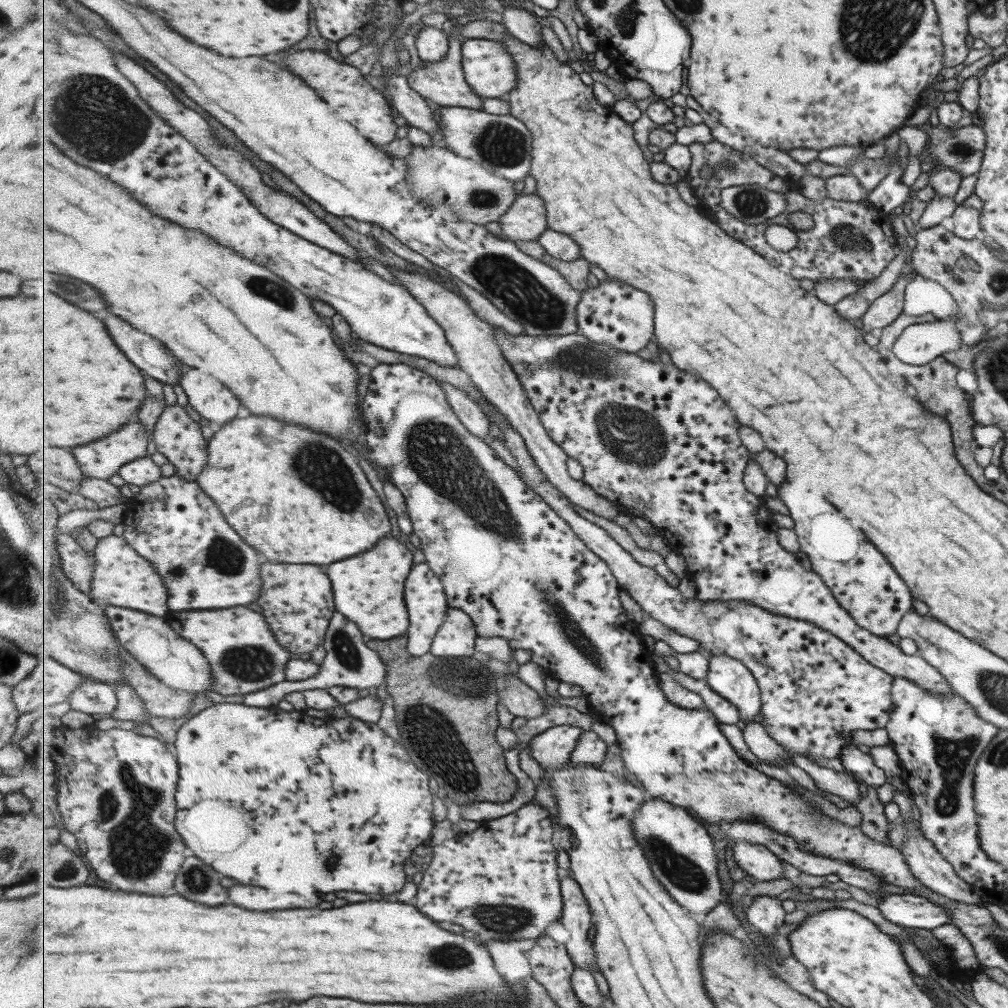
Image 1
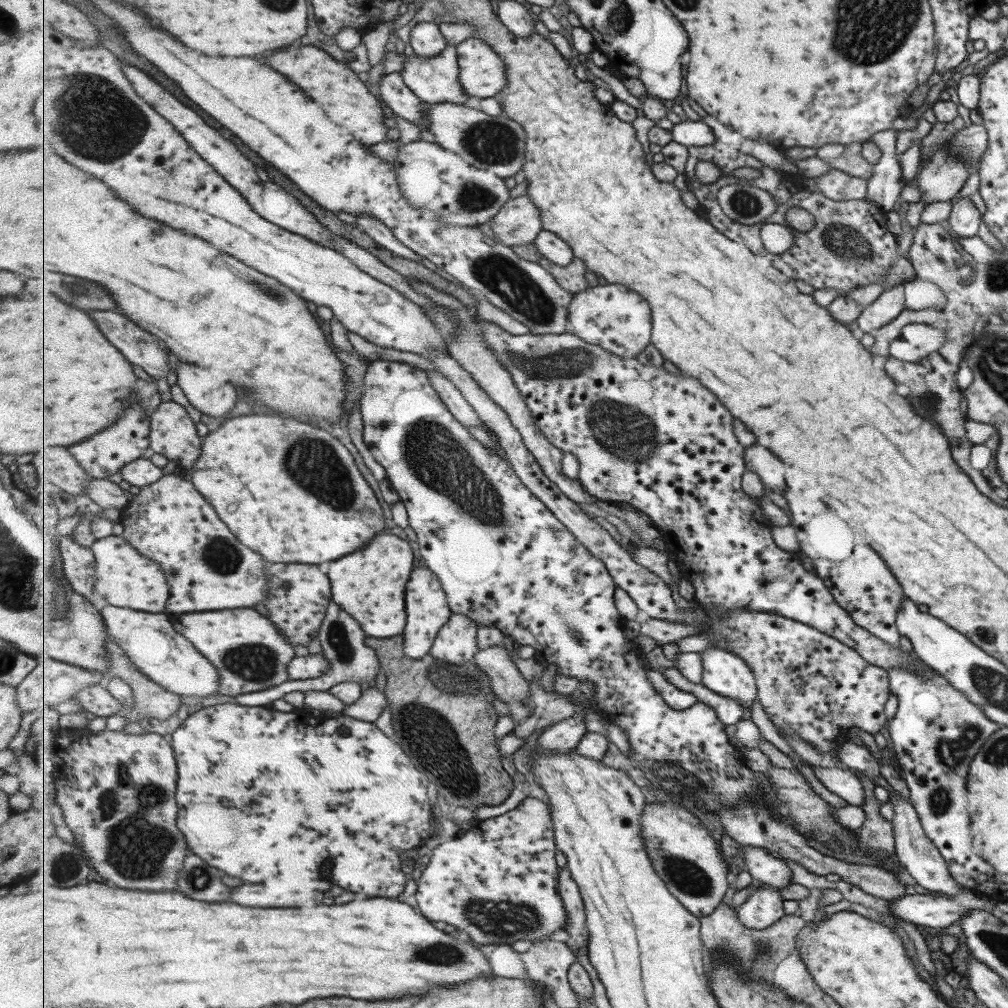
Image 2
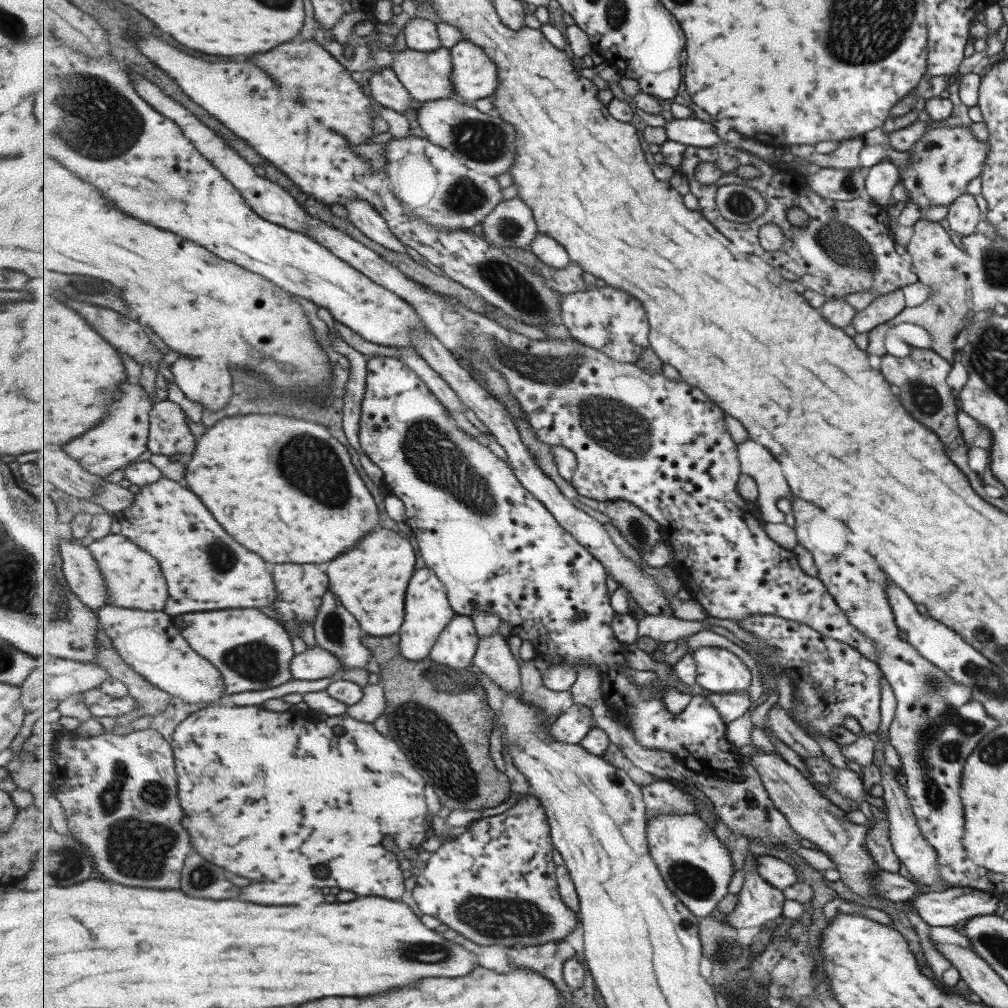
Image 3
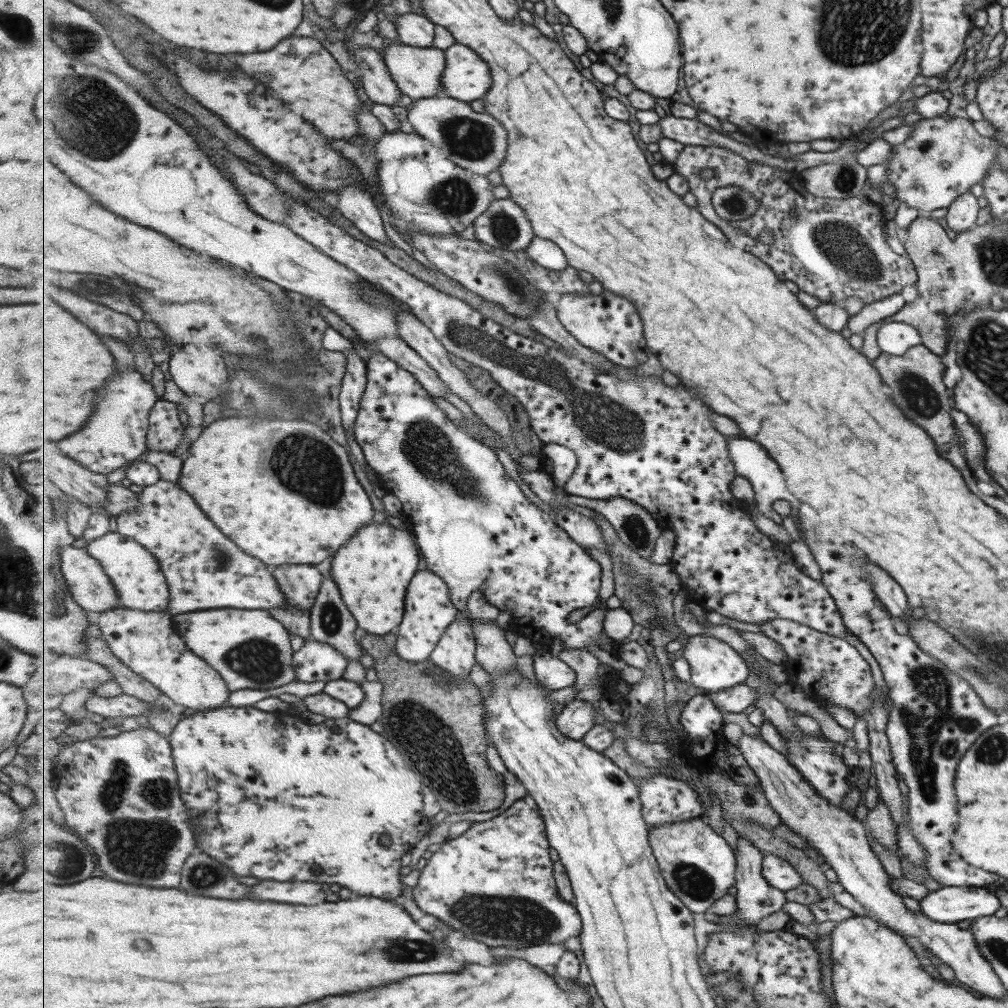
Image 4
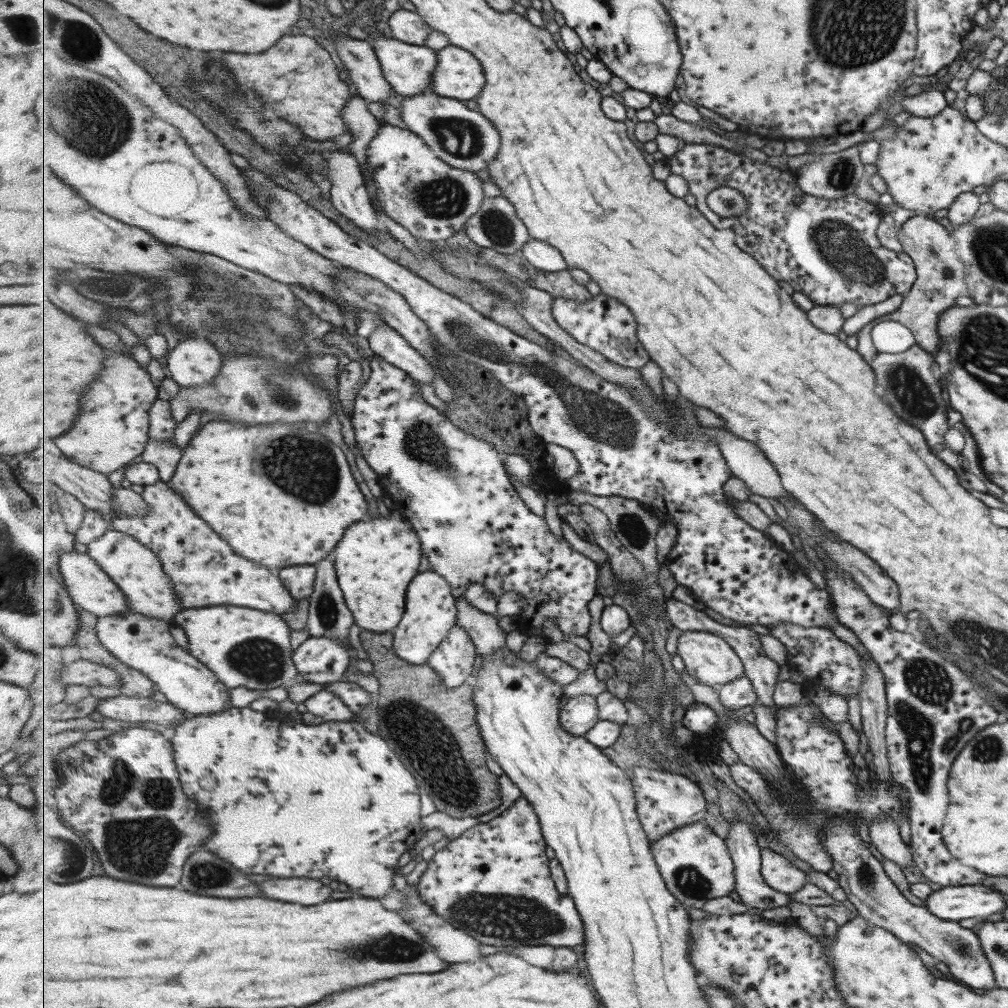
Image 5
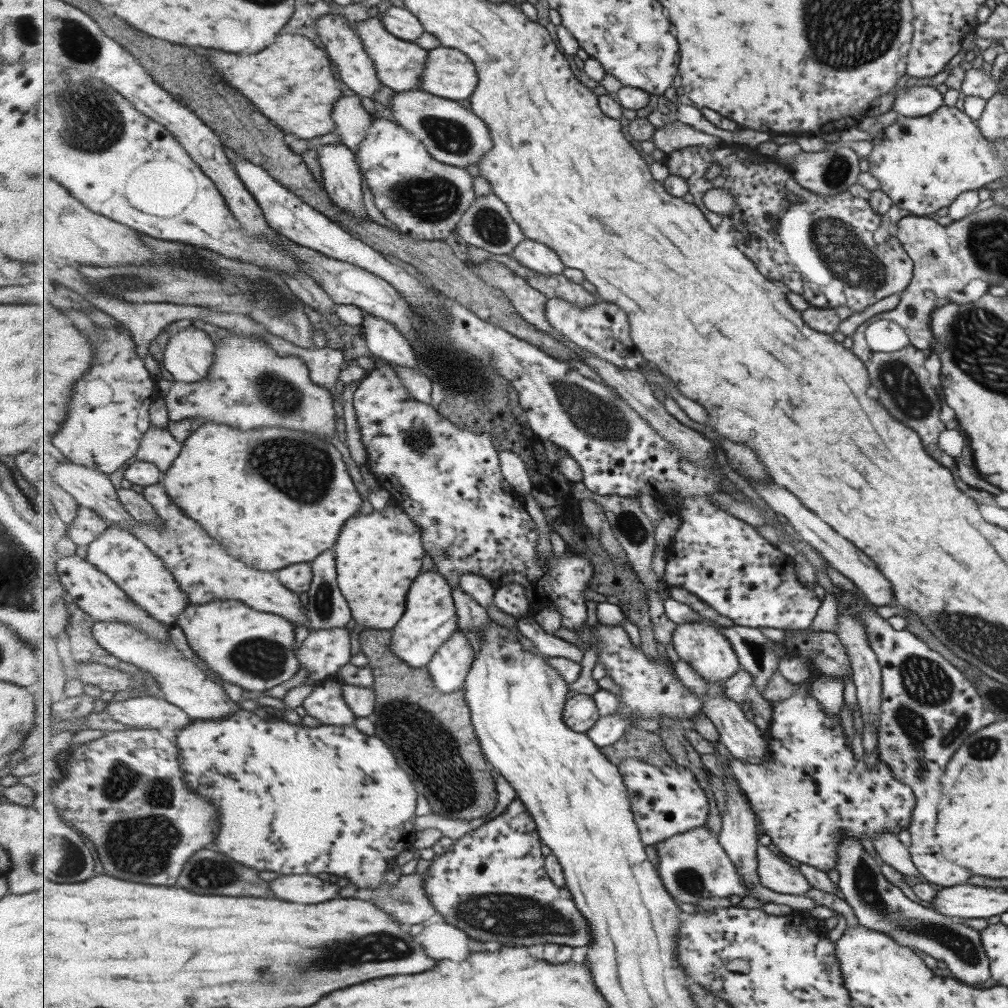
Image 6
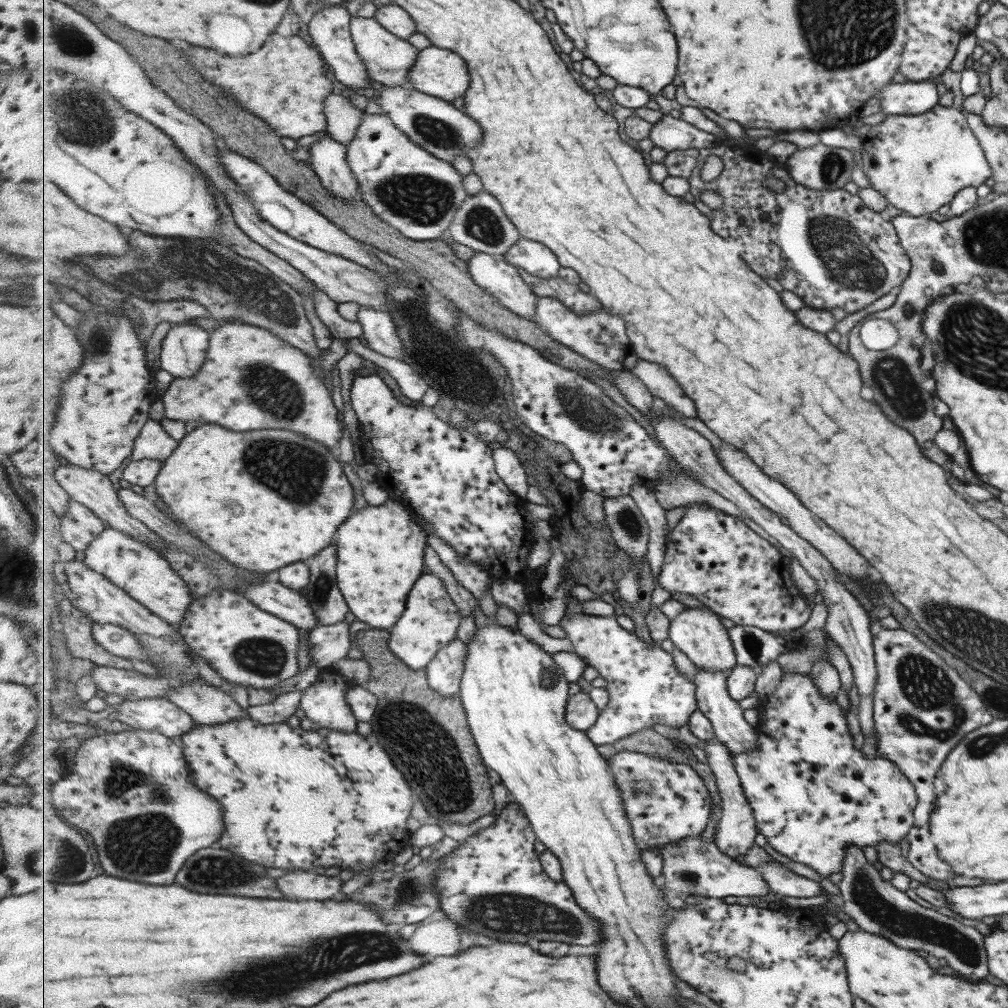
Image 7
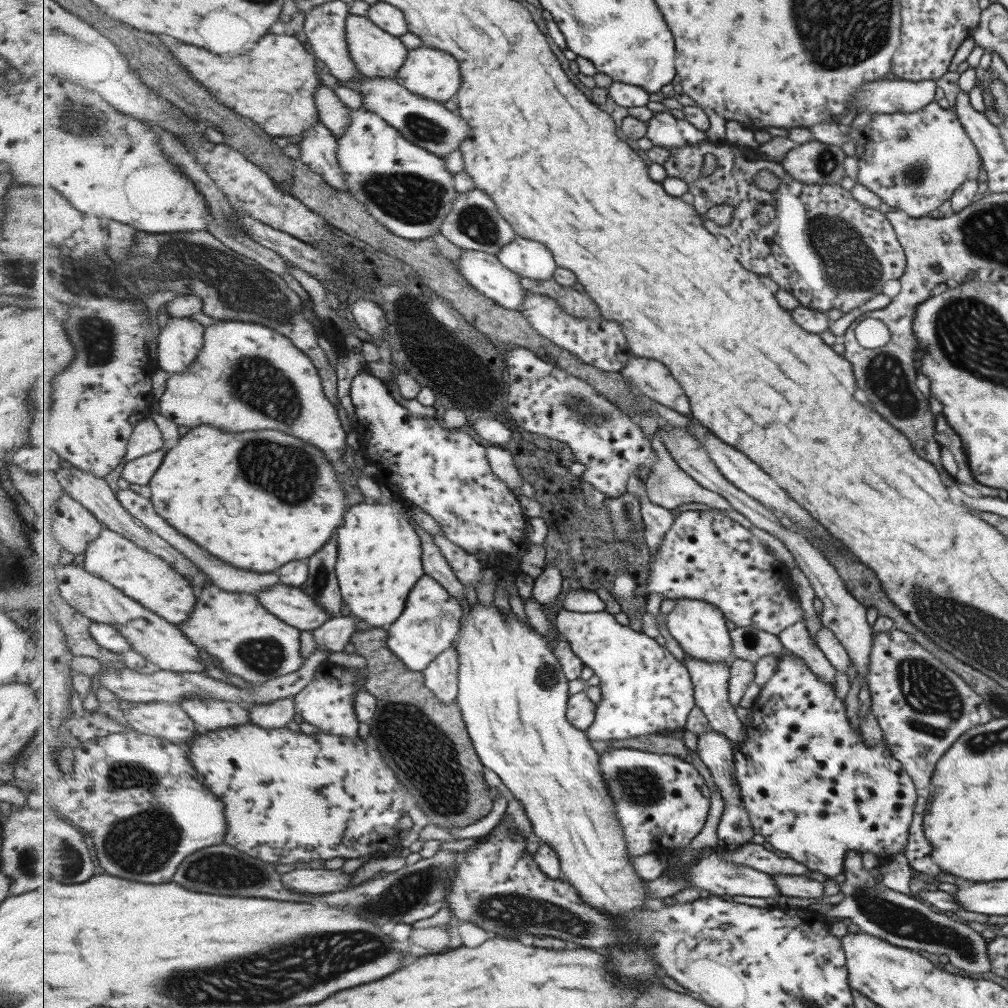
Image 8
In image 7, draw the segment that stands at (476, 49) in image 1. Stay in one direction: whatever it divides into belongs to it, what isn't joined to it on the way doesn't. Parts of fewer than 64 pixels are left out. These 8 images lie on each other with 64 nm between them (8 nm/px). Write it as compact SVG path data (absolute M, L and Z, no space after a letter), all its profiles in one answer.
M438 46L420 50L409 72L411 88L446 101L464 98L471 87L469 63L459 53Z

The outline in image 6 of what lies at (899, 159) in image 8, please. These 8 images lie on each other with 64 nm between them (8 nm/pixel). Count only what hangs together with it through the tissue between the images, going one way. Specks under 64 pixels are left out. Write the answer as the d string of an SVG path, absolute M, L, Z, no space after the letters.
M940 106L929 116L915 118L898 115L896 120L888 126L876 126L871 130L873 144L871 154L867 156L867 172L873 175L883 191L895 204L915 216L932 216L936 210L949 206L952 200L961 192L977 191L979 188L997 180L1004 179L1005 159L997 161L995 153L987 145L986 138L963 111L954 106Z

